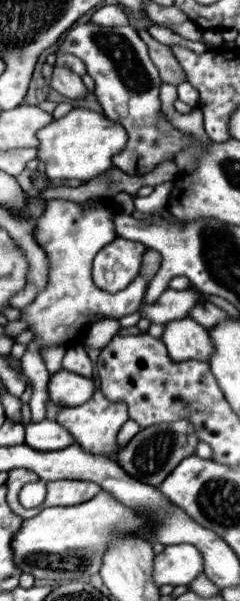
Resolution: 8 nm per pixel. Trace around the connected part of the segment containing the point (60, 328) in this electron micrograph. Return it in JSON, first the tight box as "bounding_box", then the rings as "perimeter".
{"bounding_box":[20,199,162,421],"perimeter":[[[50,199],[46,201],[44,213],[36,221],[36,243],[48,257],[48,283],[46,287],[36,295],[32,305],[26,305],[20,309],[20,321],[28,323],[28,331],[32,331],[32,341],[28,343],[26,353],[22,355],[22,367],[24,375],[32,379],[32,421],[42,421],[46,417],[46,401],[48,401],[48,379],[50,373],[42,359],[42,349],[46,347],[60,347],[70,345],[80,339],[82,331],[96,321],[96,315],[100,319],[122,319],[124,315],[134,313],[140,309],[142,299],[146,295],[146,289],[160,269],[162,257],[160,253],[148,249],[142,257],[142,267],[138,277],[122,289],[122,293],[106,293],[98,289],[92,281],[92,261],[96,253],[108,245],[112,239],[118,237],[114,229],[114,210],[106,204],[96,204],[84,209],[81,204],[64,199]]]}

